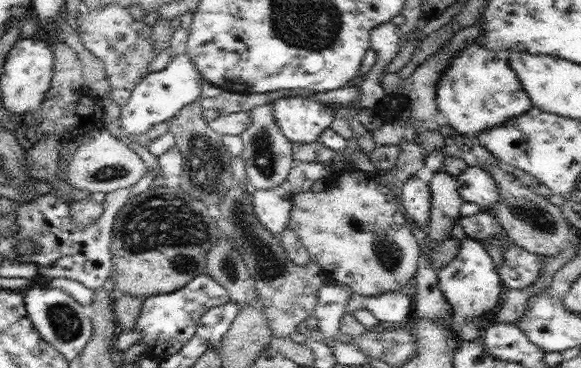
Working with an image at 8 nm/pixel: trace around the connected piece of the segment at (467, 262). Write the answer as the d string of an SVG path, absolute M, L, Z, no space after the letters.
M466 237L461 241L459 254L436 273L439 289L452 306L455 328L460 328L467 321L479 320L485 324L488 318L496 312L496 308L501 302L503 284L500 282L493 259L485 251L480 241Z

